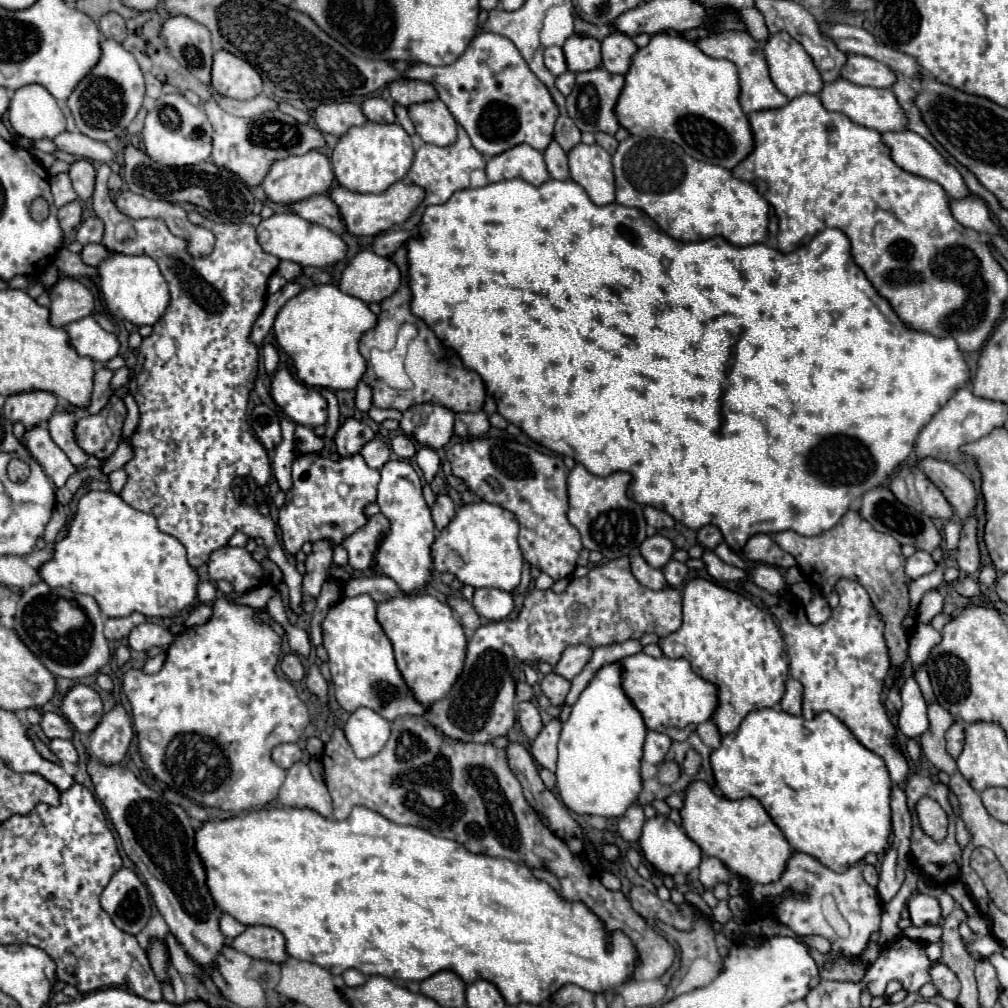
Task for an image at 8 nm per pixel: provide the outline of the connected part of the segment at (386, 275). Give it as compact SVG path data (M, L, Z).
M370 249L360 251L342 271L340 289L366 303L380 303L400 285L400 273L388 257L378 257Z

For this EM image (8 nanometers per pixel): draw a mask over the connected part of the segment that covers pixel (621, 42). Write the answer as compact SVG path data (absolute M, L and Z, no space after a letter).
M614 31L602 41L602 67L610 73L624 75L630 67L630 57L636 51L638 47L628 35Z

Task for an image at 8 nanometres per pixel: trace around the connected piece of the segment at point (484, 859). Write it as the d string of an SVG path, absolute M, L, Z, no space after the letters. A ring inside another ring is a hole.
M270 807L270 809L244 813L244 817L238 815L222 821L204 821L196 829L194 845L196 845L196 853L200 853L200 859L204 861L204 869L208 873L208 891L212 893L216 907L232 915L242 925L266 925L266 927L278 929L286 937L288 955L300 961L316 963L328 969L332 975L342 975L346 969L358 969L364 975L382 975L388 979L396 977L402 981L424 981L426 977L438 971L450 969L458 973L466 985L476 979L492 981L504 995L506 1003L510 1005L518 1005L522 1001L538 1005L540 1001L548 1001L550 995L566 983L574 983L592 993L622 985L628 981L638 959L634 945L624 933L612 935L614 949L612 953L608 953L606 939L604 939L604 925L600 923L600 919L584 903L566 903L546 881L536 879L526 865L522 863L516 865L508 859L496 859L488 855L474 855L466 851L458 841L436 837L430 831L420 827L396 825L388 821L384 815L368 807L354 807L350 817L344 821L326 819L308 807Z

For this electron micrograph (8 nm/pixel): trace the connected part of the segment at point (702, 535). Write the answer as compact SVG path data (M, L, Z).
M704 525L702 529L698 529L698 545L704 549L716 549L720 543L724 541L720 529L716 529L714 525Z

